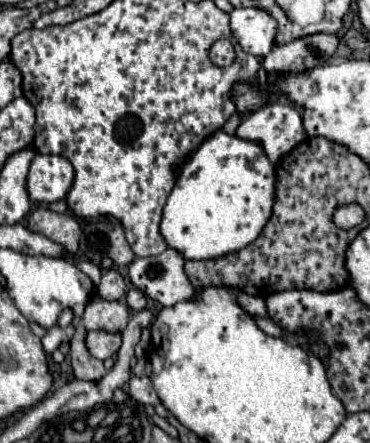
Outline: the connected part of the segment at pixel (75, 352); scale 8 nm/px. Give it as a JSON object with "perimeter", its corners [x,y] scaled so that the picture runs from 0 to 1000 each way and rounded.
{"perimeter":[[[211,738],[189,770],[189,810],[195,810],[195,833],[200,833],[205,856],[259,860],[286,842],[276,815],[243,806],[243,792],[232,788],[232,743],[227,738]]]}

